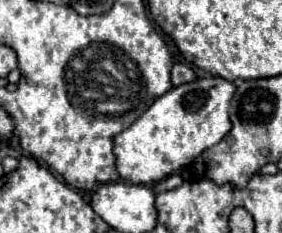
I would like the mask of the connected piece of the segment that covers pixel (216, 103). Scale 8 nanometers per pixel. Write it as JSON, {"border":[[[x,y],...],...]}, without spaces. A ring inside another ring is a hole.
{"border":[[[206,75],[172,87],[166,95],[158,97],[142,117],[114,139],[120,177],[130,183],[152,185],[172,173],[178,173],[182,167],[188,167],[202,151],[216,145],[226,131],[230,131],[232,123],[228,109],[234,93],[236,85],[232,81]]]}

